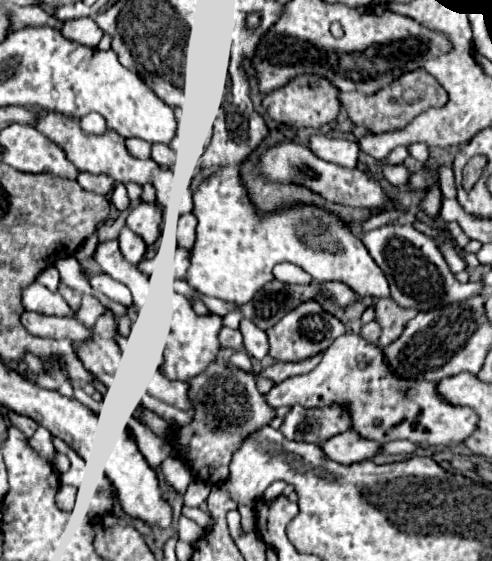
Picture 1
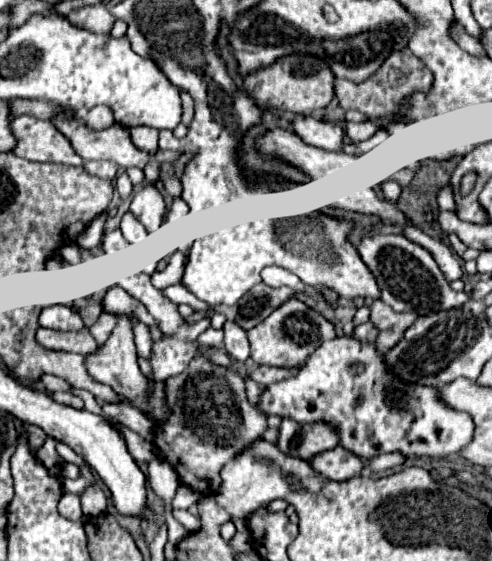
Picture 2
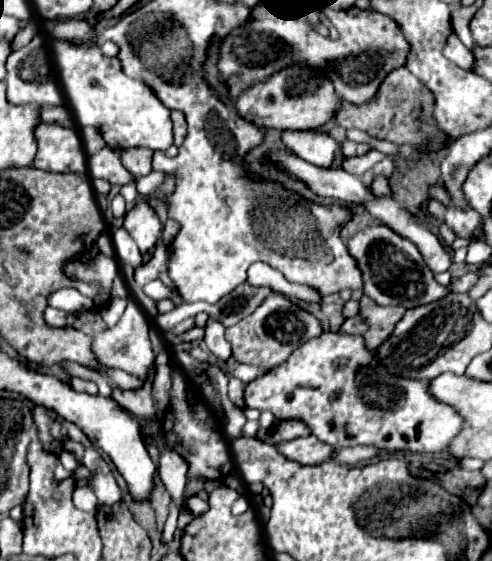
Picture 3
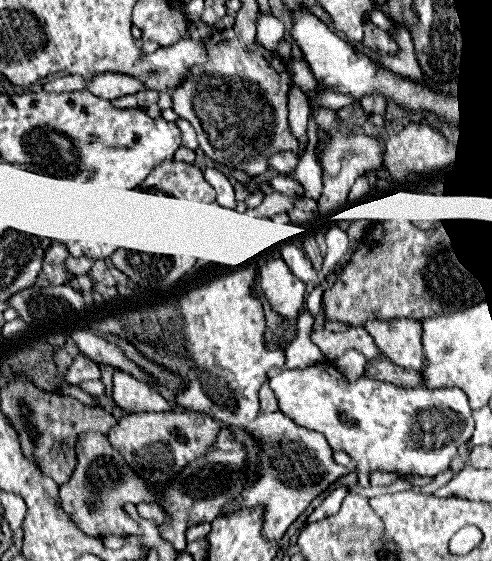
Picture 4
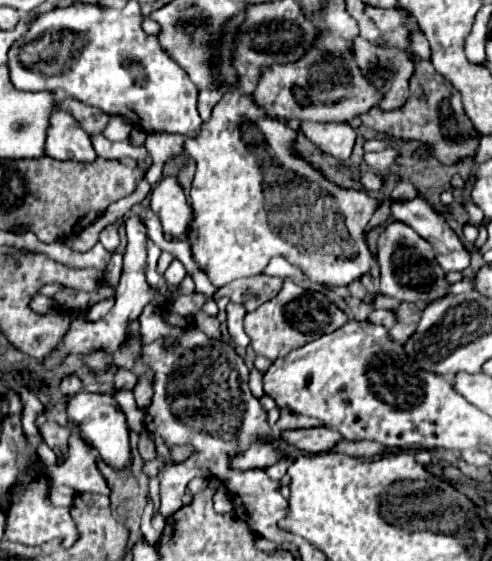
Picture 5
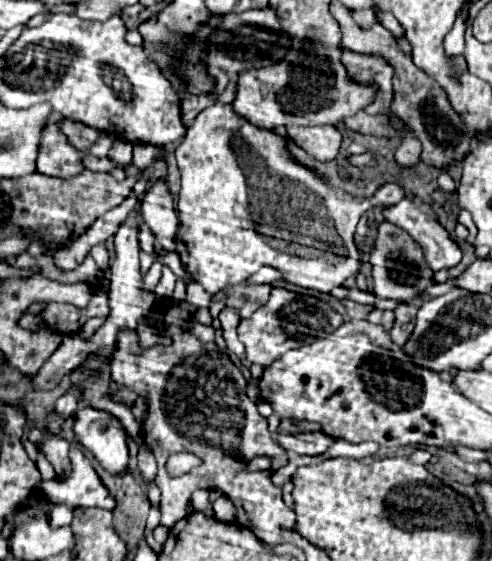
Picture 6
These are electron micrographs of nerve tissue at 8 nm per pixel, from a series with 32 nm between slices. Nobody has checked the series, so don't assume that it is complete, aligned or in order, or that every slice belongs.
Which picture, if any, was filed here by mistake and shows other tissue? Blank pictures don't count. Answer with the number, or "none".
none

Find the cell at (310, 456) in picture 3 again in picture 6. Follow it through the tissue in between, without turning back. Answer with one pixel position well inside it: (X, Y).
(302, 445)

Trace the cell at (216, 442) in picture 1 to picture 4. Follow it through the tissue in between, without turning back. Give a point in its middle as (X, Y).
(235, 102)

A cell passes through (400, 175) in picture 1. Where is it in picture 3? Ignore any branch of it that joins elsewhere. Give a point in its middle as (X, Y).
(382, 188)

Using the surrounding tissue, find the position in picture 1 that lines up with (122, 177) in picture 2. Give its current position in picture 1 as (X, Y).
(119, 189)

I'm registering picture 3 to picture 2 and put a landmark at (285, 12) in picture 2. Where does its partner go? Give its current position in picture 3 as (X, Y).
(283, 30)

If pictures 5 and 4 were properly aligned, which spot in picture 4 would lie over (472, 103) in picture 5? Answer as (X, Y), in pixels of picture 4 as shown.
(8, 447)

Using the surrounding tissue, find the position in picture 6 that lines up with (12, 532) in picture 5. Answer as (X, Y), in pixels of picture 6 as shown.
(16, 550)

